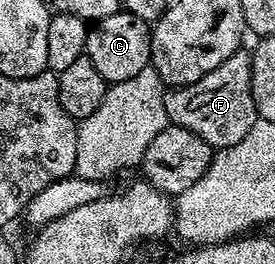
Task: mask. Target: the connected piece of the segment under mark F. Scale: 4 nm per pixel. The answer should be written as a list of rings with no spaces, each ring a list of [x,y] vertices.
[[[240,51],[233,54],[221,67],[209,71],[197,83],[180,85],[166,94],[165,111],[172,125],[180,125],[193,135],[201,135],[212,150],[233,147],[233,143],[241,143],[249,132],[249,127],[257,120],[255,100],[251,90],[251,53]]]

